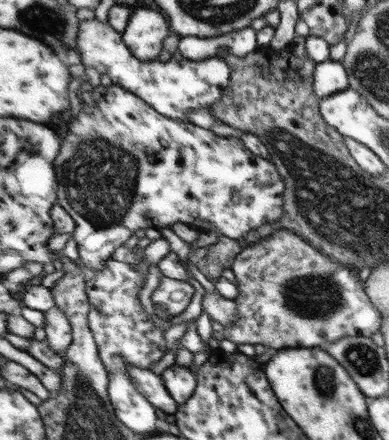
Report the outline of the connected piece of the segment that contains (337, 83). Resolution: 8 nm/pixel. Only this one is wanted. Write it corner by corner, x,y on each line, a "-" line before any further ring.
341,61
316,62
315,89
320,99
339,94
349,88
348,74

